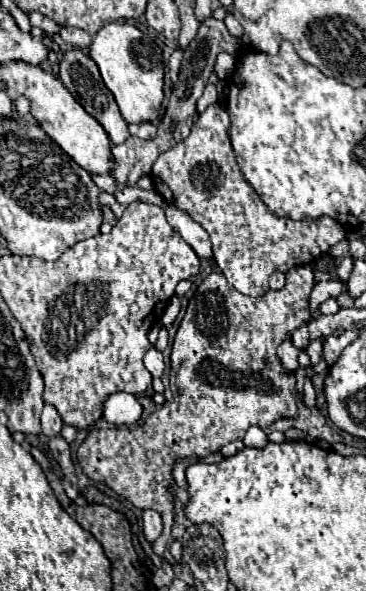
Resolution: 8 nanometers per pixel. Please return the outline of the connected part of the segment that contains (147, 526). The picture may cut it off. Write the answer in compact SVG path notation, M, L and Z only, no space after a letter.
M143 511L143 533L149 543L161 535L161 515L157 511Z

